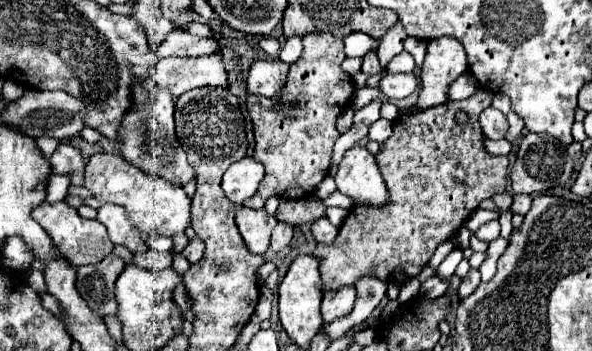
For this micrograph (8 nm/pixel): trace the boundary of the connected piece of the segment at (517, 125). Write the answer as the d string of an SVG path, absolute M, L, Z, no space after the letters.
M510 111L510 113L508 113L508 123L510 123L510 131L508 131L506 139L508 139L508 141L514 141L514 139L522 133L522 129L524 129L524 121L522 121L522 117L514 115L514 111Z

